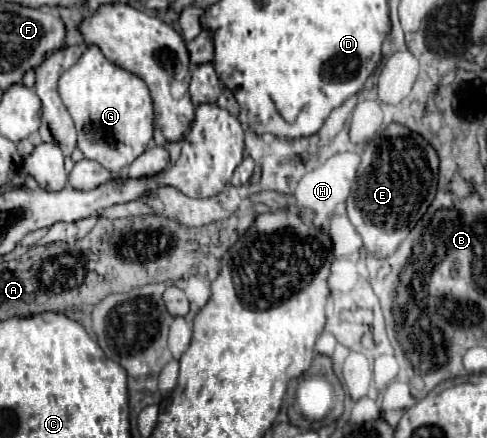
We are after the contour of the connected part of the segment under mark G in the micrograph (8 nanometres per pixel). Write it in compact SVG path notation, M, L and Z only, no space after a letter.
M95 45L61 75L59 95L75 121L77 147L109 171L131 165L153 139L153 105L145 81L107 61Z

